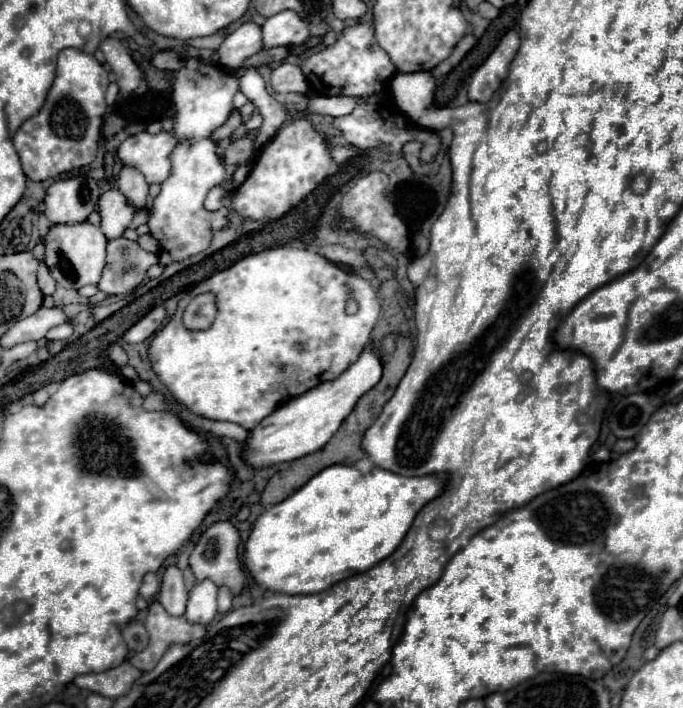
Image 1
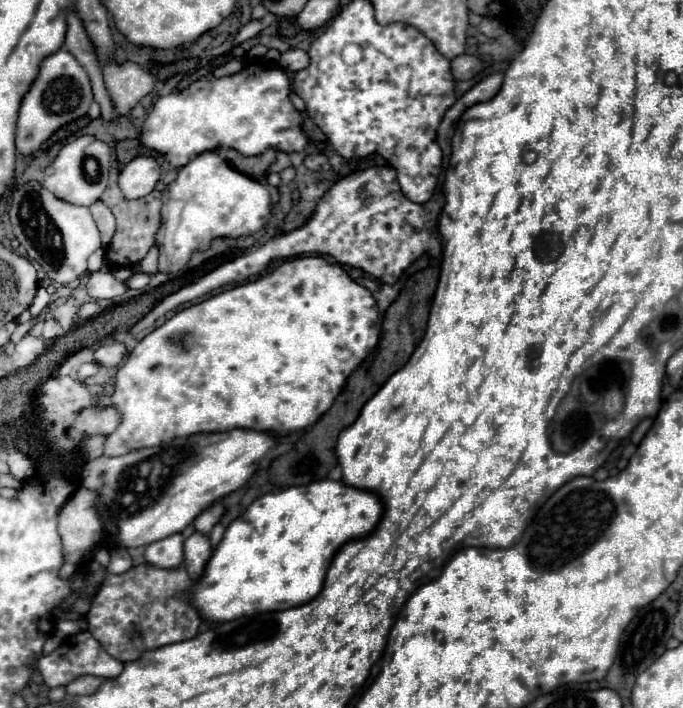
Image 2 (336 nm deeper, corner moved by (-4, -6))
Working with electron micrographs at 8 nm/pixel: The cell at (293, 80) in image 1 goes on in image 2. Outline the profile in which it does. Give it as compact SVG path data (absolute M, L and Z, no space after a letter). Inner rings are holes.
M287 50L281 54L281 68L287 72L297 72L303 70L309 64L307 52L303 50Z

